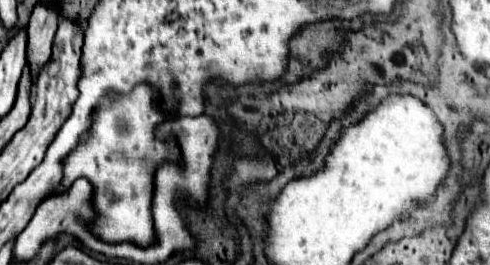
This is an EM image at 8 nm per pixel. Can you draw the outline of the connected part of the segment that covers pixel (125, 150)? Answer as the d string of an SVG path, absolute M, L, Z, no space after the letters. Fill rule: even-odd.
M136 86L126 98L114 98L114 100L106 100L104 106L100 106L94 112L94 126L90 130L90 134L86 138L82 138L82 144L78 146L78 150L74 150L66 162L64 162L64 178L62 178L62 186L58 186L58 192L64 192L76 178L84 176L94 184L96 192L96 210L98 210L98 220L94 222L92 232L106 240L106 242L134 242L140 246L146 246L154 240L154 226L152 226L152 214L150 214L150 200L152 200L152 174L158 162L176 162L176 158L180 158L178 146L168 140L168 142L158 142L154 138L154 130L156 126L164 120L162 114L158 114L158 110L154 108L154 100L156 94L150 90L150 86Z

